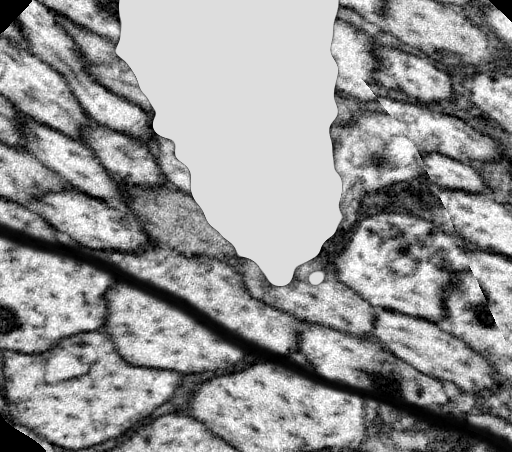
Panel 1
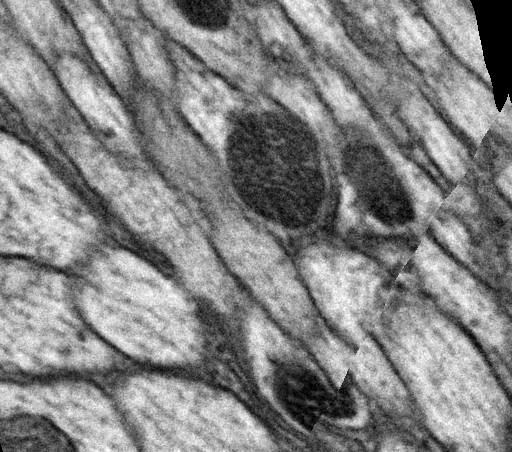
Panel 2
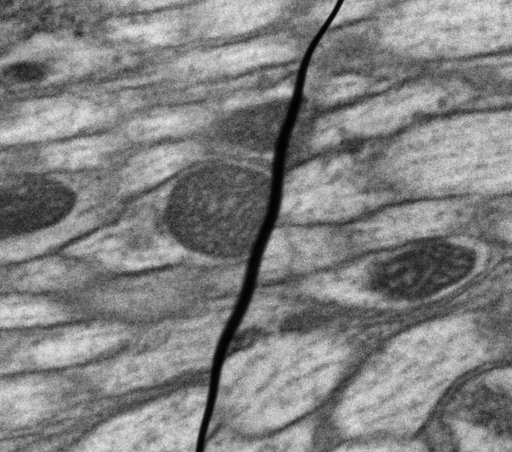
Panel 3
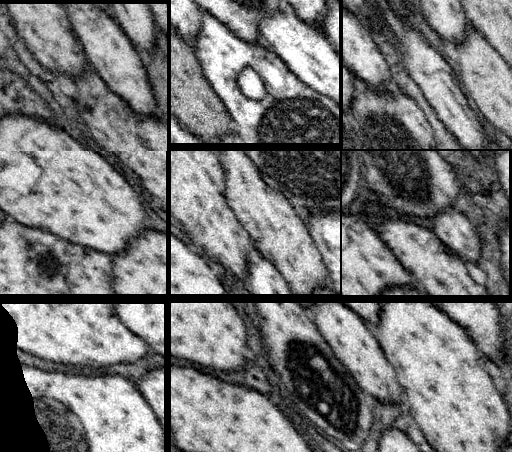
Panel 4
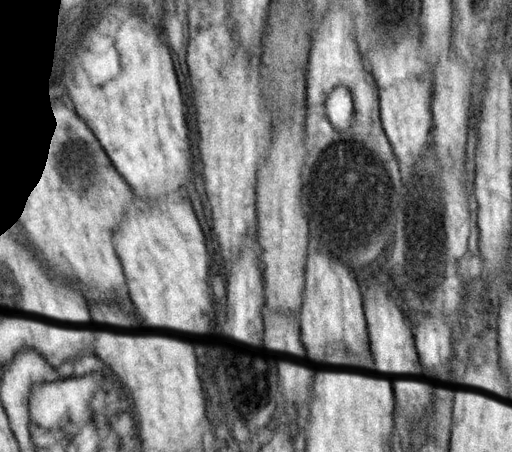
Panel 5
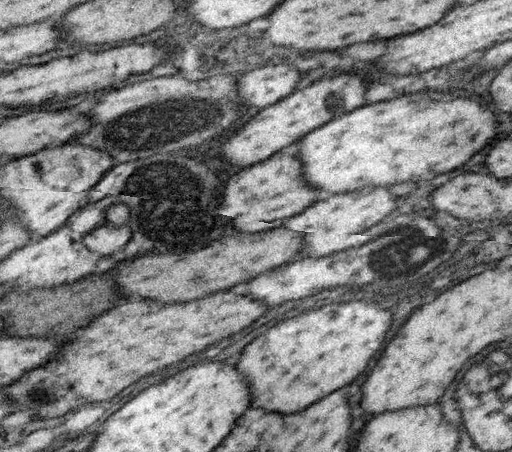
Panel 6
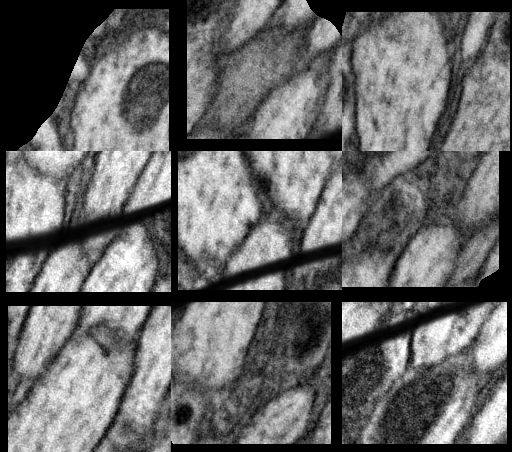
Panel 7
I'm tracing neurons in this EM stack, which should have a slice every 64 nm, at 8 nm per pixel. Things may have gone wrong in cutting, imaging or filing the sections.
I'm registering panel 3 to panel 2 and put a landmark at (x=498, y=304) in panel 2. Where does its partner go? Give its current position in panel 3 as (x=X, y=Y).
(x=436, y=75)

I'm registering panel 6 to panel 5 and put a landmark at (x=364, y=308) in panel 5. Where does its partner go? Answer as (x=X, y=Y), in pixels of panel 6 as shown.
(x=263, y=157)

